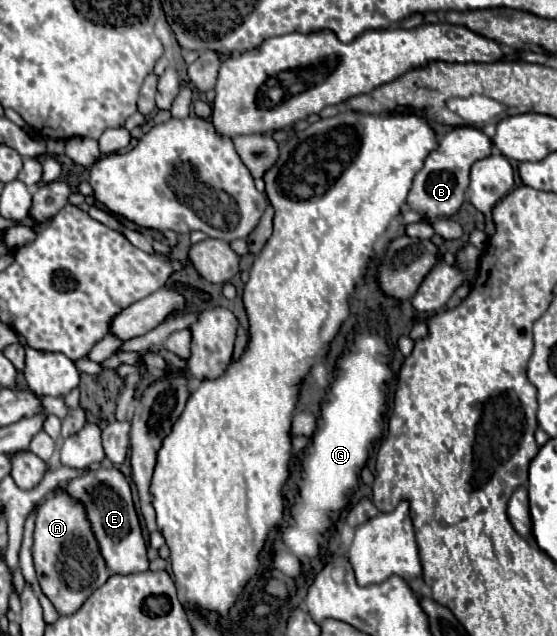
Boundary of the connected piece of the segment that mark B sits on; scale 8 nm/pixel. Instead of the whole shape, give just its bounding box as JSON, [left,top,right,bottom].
[407,127,493,223]

